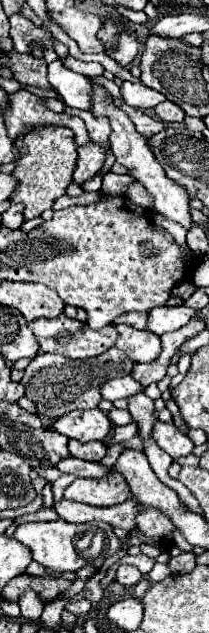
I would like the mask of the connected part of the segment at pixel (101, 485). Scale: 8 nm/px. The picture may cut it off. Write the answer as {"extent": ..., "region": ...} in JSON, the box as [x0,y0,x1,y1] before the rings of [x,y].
{"extent":[64,468,130,506],"region":[[[112,468],[110,478],[76,478],[64,492],[66,500],[76,500],[92,506],[114,506],[130,498],[124,476]]]}

